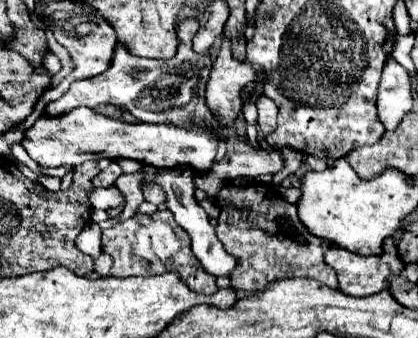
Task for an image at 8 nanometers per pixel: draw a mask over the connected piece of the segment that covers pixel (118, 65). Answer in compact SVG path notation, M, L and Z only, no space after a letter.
M186 19L186 21L178 23L178 39L180 39L178 53L168 61L144 61L144 59L130 55L124 45L116 45L114 61L108 71L104 71L102 75L92 77L92 79L74 81L60 99L50 101L46 105L44 115L56 117L56 115L64 115L76 107L82 107L82 105L94 109L102 103L114 103L118 107L126 107L142 123L172 121L172 123L186 125L188 119L190 119L190 123L196 123L196 119L200 123L200 119L202 119L202 123L212 125L214 117L212 117L212 113L206 105L206 97L204 97L206 83L210 77L210 55L200 57L198 53L192 51L192 43L190 43L190 39L198 31L198 27L200 27L198 19Z

